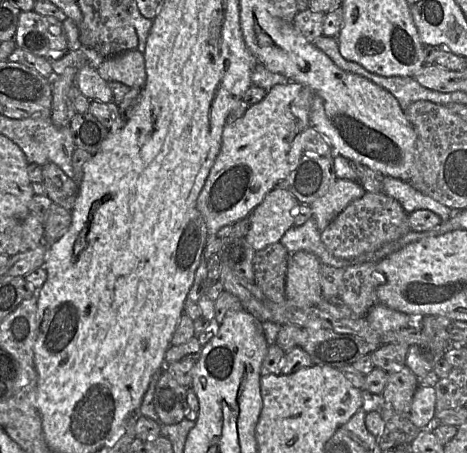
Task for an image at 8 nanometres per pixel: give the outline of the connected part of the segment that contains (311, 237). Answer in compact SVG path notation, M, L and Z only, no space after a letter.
M313 216L301 226L292 226L282 236L280 242L290 254L298 251L308 251L315 254L322 264L337 268L351 265L350 261L338 261L331 254L321 239L321 232Z

